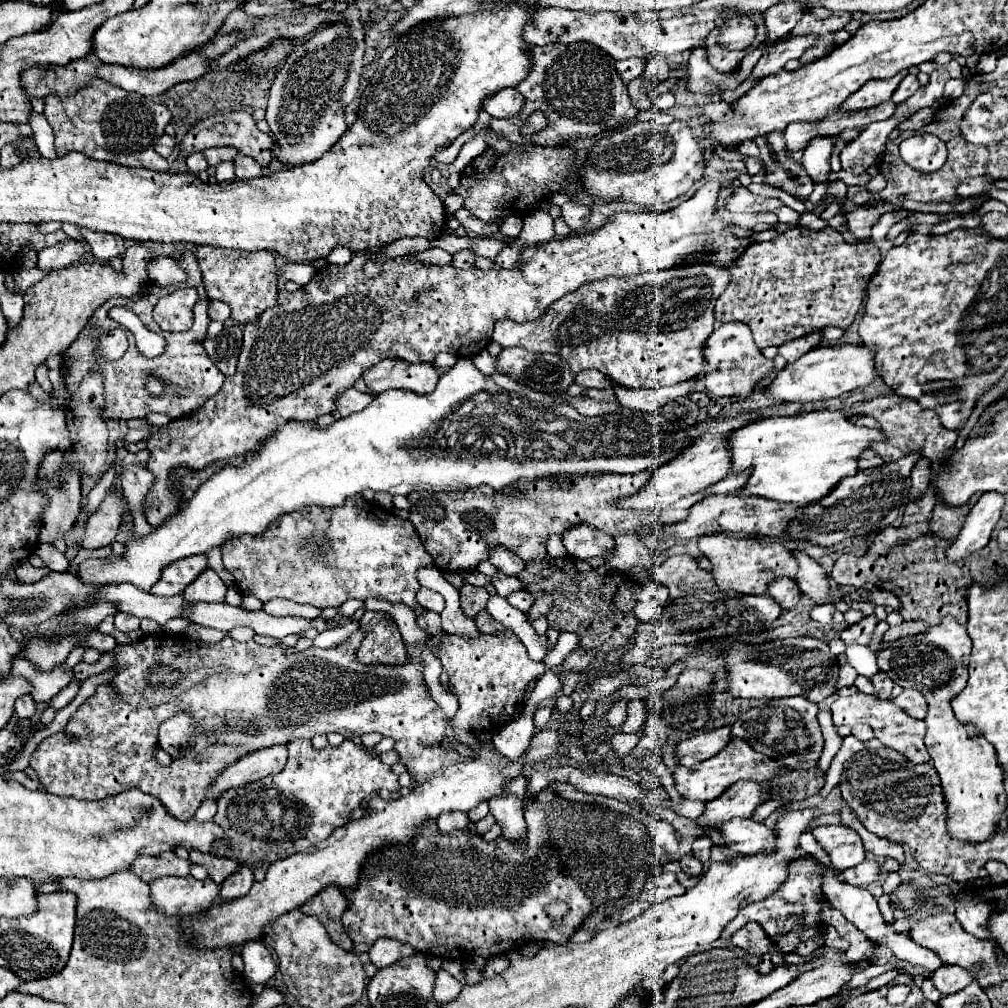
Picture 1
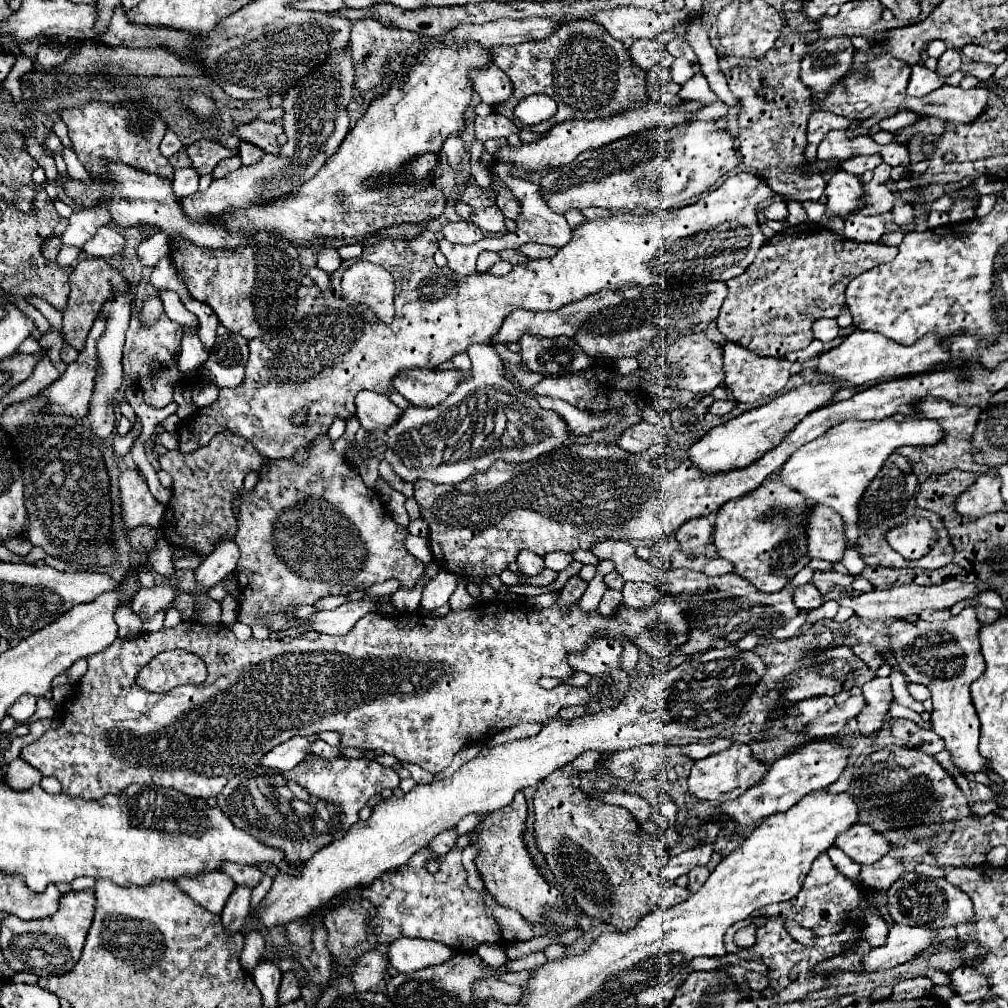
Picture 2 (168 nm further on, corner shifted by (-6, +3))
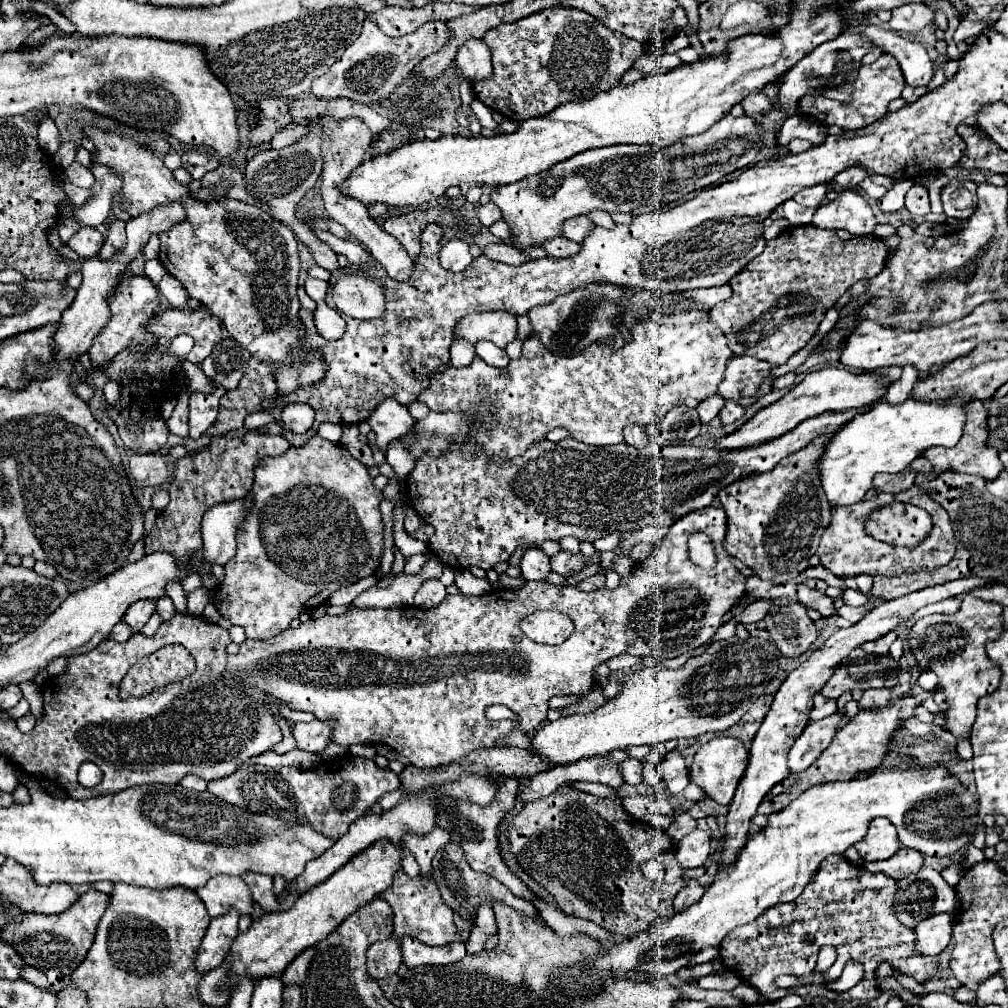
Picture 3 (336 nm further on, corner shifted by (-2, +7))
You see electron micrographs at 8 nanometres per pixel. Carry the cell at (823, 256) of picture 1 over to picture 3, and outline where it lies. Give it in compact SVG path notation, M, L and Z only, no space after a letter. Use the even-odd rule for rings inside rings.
M813 225L793 227L777 239L767 241L765 251L731 277L733 295L709 311L711 323L723 329L735 355L749 355L771 365L781 365L811 341L827 309L857 281L879 275L885 261L887 245L879 237L841 241L835 231Z

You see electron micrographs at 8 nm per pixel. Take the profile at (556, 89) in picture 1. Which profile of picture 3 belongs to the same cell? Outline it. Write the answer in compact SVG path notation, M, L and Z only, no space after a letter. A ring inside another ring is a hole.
M547 7L545 11L537 11L525 19L515 23L501 23L487 31L483 41L491 49L493 59L493 75L489 81L473 83L471 89L475 97L485 103L491 111L501 113L511 121L525 121L531 117L541 117L551 113L555 107L567 101L581 101L593 97L597 91L609 91L621 83L621 77L627 69L633 67L637 57L641 57L643 43L629 39L621 33L611 31L593 15L573 9L573 7Z

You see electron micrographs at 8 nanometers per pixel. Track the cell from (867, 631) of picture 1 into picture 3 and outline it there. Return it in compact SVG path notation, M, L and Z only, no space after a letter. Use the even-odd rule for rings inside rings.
M967 595L955 615L929 615L919 619L907 635L911 651L921 669L931 669L939 677L939 691L951 705L945 713L947 729L955 737L969 737L977 713L977 699L989 691L995 691L997 683L1001 681L1001 671L997 671L995 663L987 657L985 651L985 643L999 639L1001 631L1005 629L1001 613L1003 607L999 603L981 601L973 595Z

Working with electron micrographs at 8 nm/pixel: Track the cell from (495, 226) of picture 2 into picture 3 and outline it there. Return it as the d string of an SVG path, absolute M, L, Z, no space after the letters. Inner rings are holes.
M493 203L481 205L479 211L477 211L477 215L479 215L479 221L481 221L485 227L491 227L493 223L497 223L497 221L501 219L501 211L499 211L497 205L493 205Z

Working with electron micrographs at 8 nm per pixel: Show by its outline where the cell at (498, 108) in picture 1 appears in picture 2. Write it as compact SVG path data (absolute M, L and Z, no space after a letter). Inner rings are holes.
M491 65L489 69L473 71L473 87L487 105L505 103L505 99L509 99L509 95L513 93L509 77L495 65Z

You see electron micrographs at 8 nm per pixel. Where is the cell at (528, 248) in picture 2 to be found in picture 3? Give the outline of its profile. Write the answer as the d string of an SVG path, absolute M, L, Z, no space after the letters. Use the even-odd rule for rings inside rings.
M559 237L559 239L549 239L547 243L543 243L543 249L551 255L551 257L573 257L577 255L581 243L573 243L565 237Z

